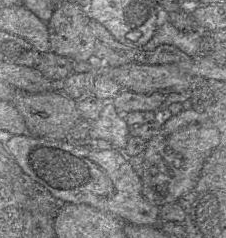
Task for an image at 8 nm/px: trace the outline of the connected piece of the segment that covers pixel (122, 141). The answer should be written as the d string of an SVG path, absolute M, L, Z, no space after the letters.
M105 102L99 117L91 123L88 138L105 140L112 149L122 151L130 137L129 126L122 116L112 102Z

